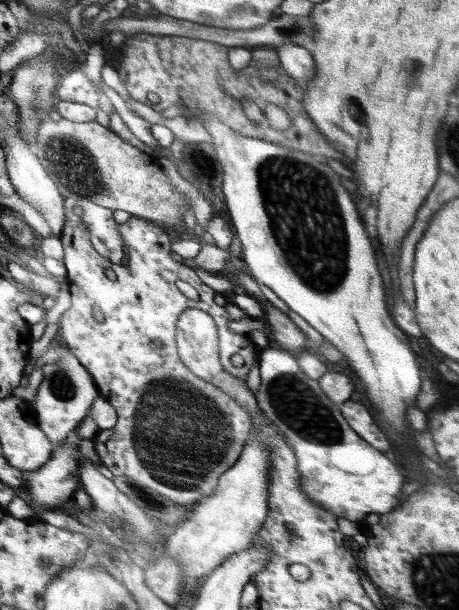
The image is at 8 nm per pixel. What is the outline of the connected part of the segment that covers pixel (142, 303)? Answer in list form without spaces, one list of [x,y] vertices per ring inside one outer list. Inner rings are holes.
[[[67,201],[67,225],[63,227],[59,239],[64,247],[63,263],[67,268],[66,281],[71,293],[71,306],[60,317],[58,341],[65,344],[93,376],[98,386],[98,395],[116,409],[116,424],[111,429],[99,431],[92,438],[96,452],[102,465],[113,476],[134,479],[175,503],[185,505],[201,497],[209,497],[218,486],[219,477],[239,459],[244,445],[253,435],[254,425],[252,417],[230,395],[197,377],[180,360],[175,340],[177,320],[183,311],[191,308],[209,314],[218,330],[219,355],[223,369],[244,382],[261,349],[248,339],[248,335],[235,334],[229,330],[232,319],[225,306],[219,306],[213,301],[216,292],[202,282],[193,268],[187,268],[171,258],[172,242],[164,227],[135,216],[126,224],[117,225],[126,254],[123,262],[117,265],[91,249],[89,230],[83,220],[79,223],[81,213],[83,212],[79,207],[71,209]],[[177,279],[187,281],[195,287],[200,300],[191,300],[179,292],[175,286]],[[233,355],[241,355],[241,367],[233,366]]]

